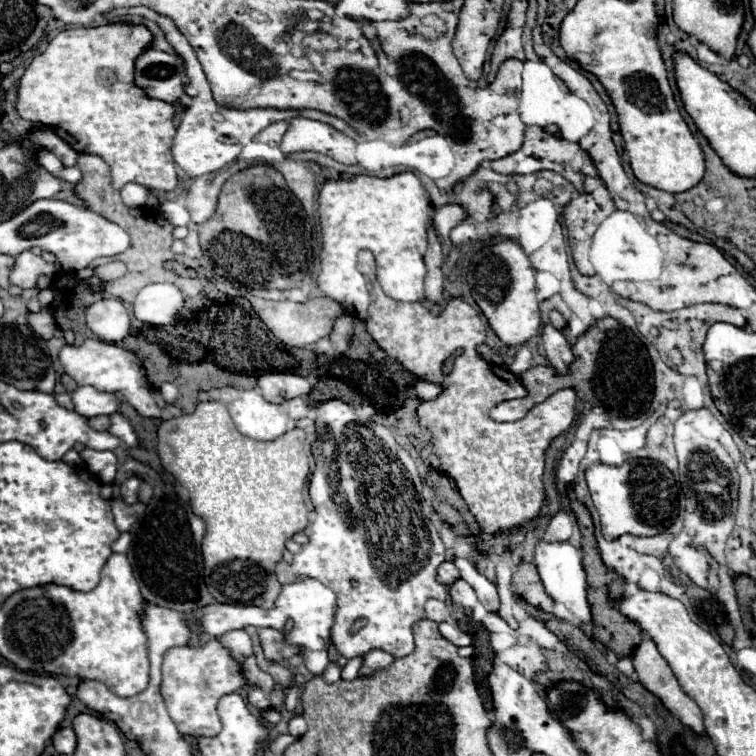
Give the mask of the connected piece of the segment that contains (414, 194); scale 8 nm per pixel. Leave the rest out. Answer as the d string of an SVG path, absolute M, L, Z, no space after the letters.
M400 172L390 178L350 176L324 180L318 196L318 216L322 226L322 268L318 288L324 296L336 300L344 310L364 320L370 304L366 280L356 268L356 254L362 248L374 252L378 280L390 298L406 302L424 300L424 252L426 228L430 224L430 198L422 182L412 172Z

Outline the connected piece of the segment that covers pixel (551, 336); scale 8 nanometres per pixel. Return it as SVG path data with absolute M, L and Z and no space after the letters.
M546 324L542 328L542 344L544 344L544 350L546 350L546 356L548 356L548 362L558 370L558 372L568 372L568 366L572 364L574 356L572 356L572 350L570 350L570 344L566 342L564 334L554 328L552 324Z

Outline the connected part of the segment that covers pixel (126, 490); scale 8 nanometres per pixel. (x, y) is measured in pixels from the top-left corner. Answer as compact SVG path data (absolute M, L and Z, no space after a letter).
M128 478L120 484L120 494L124 498L126 504L136 504L140 498L138 498L138 488L140 488L140 480L138 478Z

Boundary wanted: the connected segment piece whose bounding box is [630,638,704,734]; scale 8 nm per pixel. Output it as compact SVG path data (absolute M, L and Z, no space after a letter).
M644 638L638 646L634 646L630 660L632 660L632 664L634 664L634 670L636 670L638 682L640 682L644 688L648 688L654 696L658 696L658 698L664 702L664 706L666 706L666 708L668 708L676 718L680 718L682 724L686 724L686 726L690 726L694 732L702 734L702 732L704 732L702 710L700 710L698 704L696 704L696 702L694 702L694 700L692 700L692 698L690 698L690 696L680 688L680 684L678 684L674 672L670 670L668 662L666 662L666 660L660 656L660 652L656 650L654 640Z

